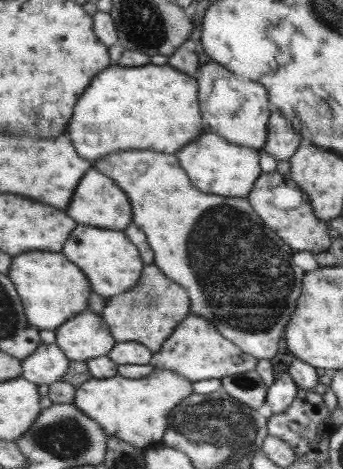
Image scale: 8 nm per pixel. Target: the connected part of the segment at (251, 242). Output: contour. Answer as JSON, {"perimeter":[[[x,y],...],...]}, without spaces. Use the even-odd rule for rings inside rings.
{"perimeter":[[[121,150],[121,152],[113,152],[97,162],[93,162],[92,166],[97,170],[101,170],[101,173],[105,172],[105,176],[117,180],[117,184],[121,184],[121,188],[125,188],[125,192],[128,196],[133,196],[132,203],[132,223],[137,225],[145,234],[150,250],[153,250],[153,264],[157,265],[161,269],[161,272],[165,273],[165,276],[176,281],[177,284],[184,286],[188,289],[188,295],[191,297],[191,314],[195,316],[205,317],[208,321],[212,321],[212,324],[230,341],[241,347],[243,351],[261,358],[273,358],[279,350],[279,342],[281,342],[281,334],[285,330],[285,324],[289,322],[291,314],[293,314],[293,306],[289,304],[289,300],[297,300],[299,298],[299,290],[301,290],[301,278],[303,278],[303,270],[299,266],[293,266],[291,264],[291,248],[288,244],[285,244],[284,240],[281,240],[277,234],[271,232],[264,221],[259,218],[256,210],[252,207],[246,197],[230,197],[221,196],[218,194],[211,194],[208,192],[201,192],[197,188],[193,188],[187,180],[187,174],[185,170],[179,166],[177,162],[177,156],[173,154],[165,154],[164,152],[141,152],[141,150],[135,150],[135,152],[127,152],[127,150]]]}

